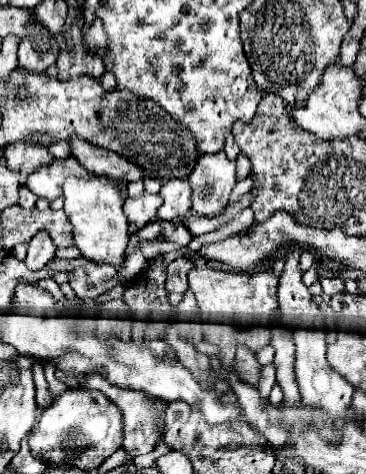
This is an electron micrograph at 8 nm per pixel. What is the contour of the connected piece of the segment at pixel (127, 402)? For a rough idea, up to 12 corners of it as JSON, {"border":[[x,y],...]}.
{"border":[[102,371],[78,387],[102,391],[124,417],[122,449],[150,453],[158,409],[142,391],[110,385]]}

